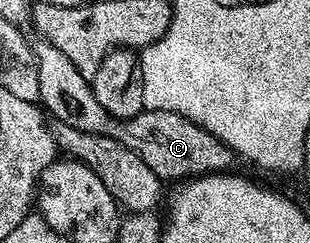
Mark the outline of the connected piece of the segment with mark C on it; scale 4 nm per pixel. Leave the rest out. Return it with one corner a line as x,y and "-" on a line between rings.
44,39
34,40
32,48
38,71
39,101
44,112
81,132
117,140
124,148
139,155
161,182
180,183
191,177
203,177
206,173
219,173
228,170
232,166
229,164
235,161
235,154
229,146
175,111
144,108
139,115
120,121
103,111
95,99
92,84
81,76
75,63
71,63
63,51

